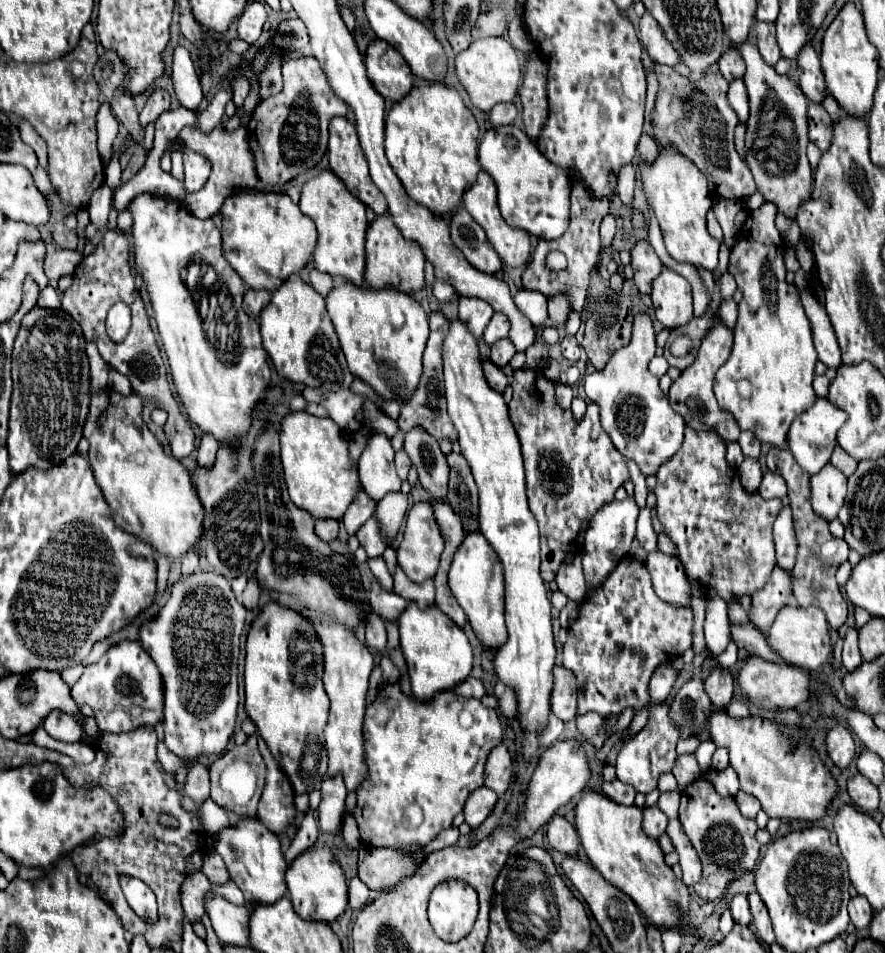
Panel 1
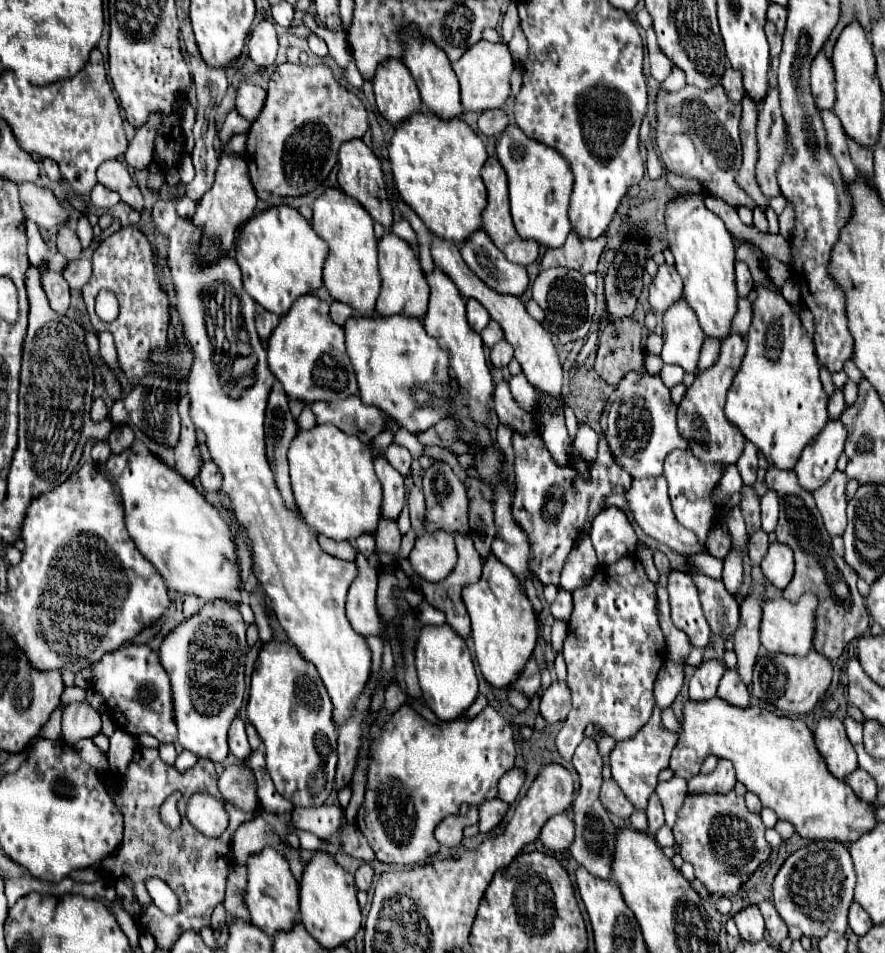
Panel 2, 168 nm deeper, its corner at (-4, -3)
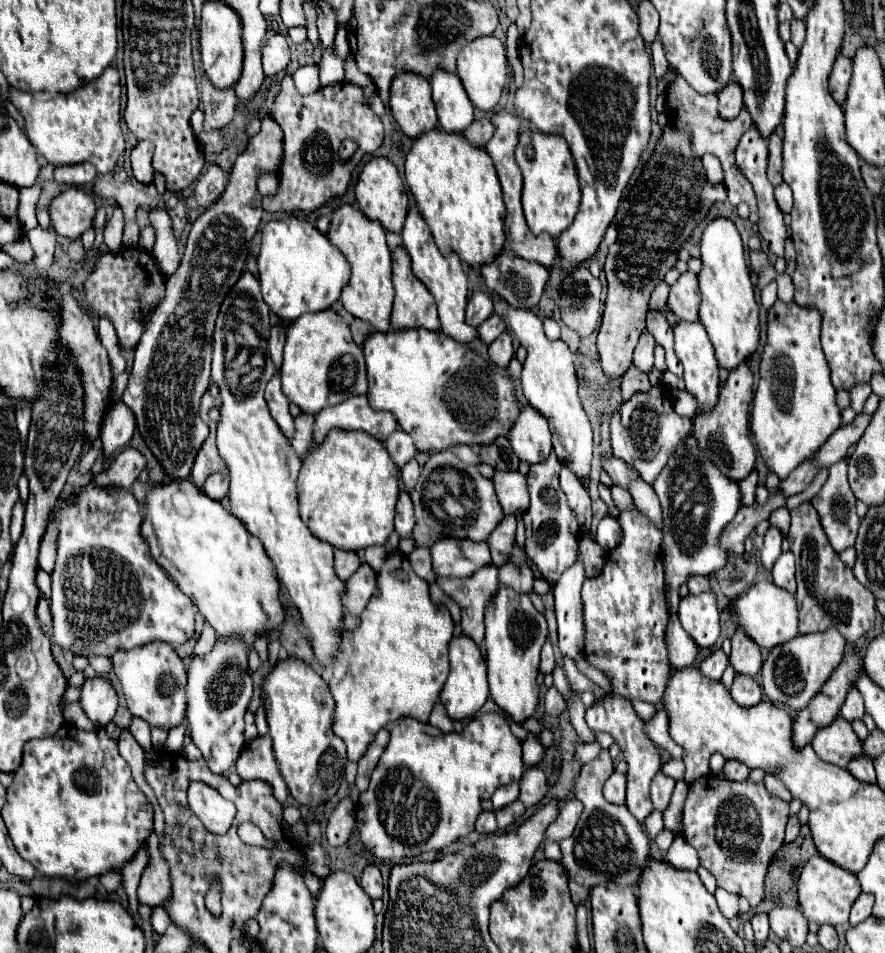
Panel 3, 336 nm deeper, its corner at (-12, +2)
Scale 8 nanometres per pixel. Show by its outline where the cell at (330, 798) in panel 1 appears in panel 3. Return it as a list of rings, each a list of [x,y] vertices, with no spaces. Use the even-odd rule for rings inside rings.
[[[399,552],[385,558],[377,576],[377,590],[359,618],[361,622],[355,630],[341,628],[341,642],[333,662],[333,676],[329,680],[335,700],[333,732],[345,742],[347,758],[351,762],[357,762],[363,756],[375,734],[389,722],[395,722],[403,716],[423,722],[429,720],[429,714],[439,700],[441,688],[449,674],[447,648],[449,640],[453,638],[453,620],[449,610],[431,600],[429,584],[413,572],[409,558]]]

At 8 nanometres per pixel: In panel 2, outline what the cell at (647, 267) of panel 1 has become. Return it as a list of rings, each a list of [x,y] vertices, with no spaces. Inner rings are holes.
[[[667,263],[659,265],[657,275],[653,277],[653,283],[649,285],[649,303],[653,311],[663,313],[681,295],[683,295],[683,283],[679,273]]]

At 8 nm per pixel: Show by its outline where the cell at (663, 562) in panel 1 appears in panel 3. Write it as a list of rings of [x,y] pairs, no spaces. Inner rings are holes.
[[[713,592],[687,596],[679,604],[679,622],[695,644],[705,650],[719,638],[719,610]]]

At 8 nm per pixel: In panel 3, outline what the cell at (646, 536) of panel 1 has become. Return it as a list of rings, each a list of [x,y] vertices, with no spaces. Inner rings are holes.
[[[691,578],[691,580],[687,582],[687,586],[689,586],[689,592],[691,592],[691,594],[699,594],[699,592],[711,590],[709,578]]]

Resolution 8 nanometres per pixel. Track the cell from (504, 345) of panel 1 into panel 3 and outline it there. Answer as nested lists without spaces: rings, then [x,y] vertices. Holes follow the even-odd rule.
[[[503,332],[491,346],[489,346],[489,358],[501,366],[501,368],[507,368],[509,360],[513,358],[513,344],[511,344],[511,336],[507,332]]]

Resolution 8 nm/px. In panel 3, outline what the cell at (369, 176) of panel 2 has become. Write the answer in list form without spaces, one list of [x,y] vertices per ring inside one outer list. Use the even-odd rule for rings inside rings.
[[[373,158],[365,164],[365,168],[357,180],[355,194],[357,194],[359,210],[369,220],[377,220],[389,232],[401,232],[405,216],[407,216],[409,200],[407,200],[407,192],[405,192],[403,180],[399,178],[397,168],[387,158]]]

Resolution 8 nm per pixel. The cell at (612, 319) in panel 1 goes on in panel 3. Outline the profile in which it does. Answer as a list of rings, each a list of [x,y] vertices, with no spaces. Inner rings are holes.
[[[631,366],[627,370],[627,374],[621,380],[621,392],[623,392],[623,400],[629,400],[635,392],[649,392],[651,384],[649,378],[645,374],[641,374],[635,366]]]

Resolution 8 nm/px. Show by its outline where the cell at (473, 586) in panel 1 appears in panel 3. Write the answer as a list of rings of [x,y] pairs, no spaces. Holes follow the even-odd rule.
[[[499,586],[487,610],[487,666],[489,666],[489,694],[499,710],[503,710],[515,724],[531,718],[539,706],[539,654],[547,640],[545,616],[535,610],[527,594],[517,594],[511,588]]]

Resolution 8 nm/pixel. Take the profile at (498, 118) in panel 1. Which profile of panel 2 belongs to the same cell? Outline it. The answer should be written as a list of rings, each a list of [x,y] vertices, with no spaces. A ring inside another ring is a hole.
[[[489,109],[483,111],[479,117],[479,131],[485,135],[501,135],[507,125],[509,125],[509,117],[503,109]]]

